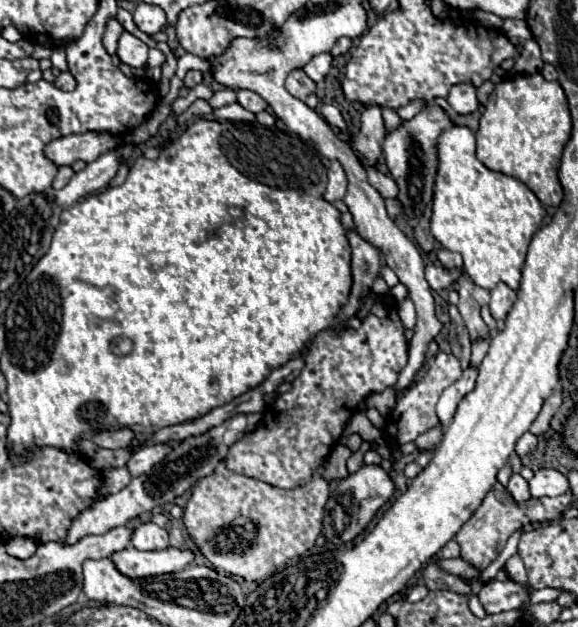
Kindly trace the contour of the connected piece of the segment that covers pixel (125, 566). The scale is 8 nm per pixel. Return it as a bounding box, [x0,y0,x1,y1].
[111,547,195,577]

